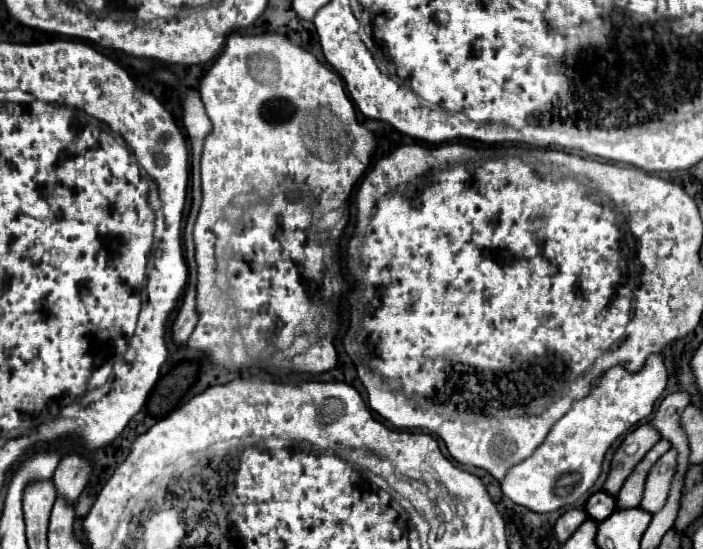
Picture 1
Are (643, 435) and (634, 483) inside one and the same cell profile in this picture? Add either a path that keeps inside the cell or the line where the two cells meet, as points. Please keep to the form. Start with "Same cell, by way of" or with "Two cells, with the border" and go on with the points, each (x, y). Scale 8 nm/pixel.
Two cells, with the border (615, 497), (620, 492), (620, 488), (624, 485), (626, 478), (632, 474), (634, 468), (640, 463), (640, 460), (661, 439)

